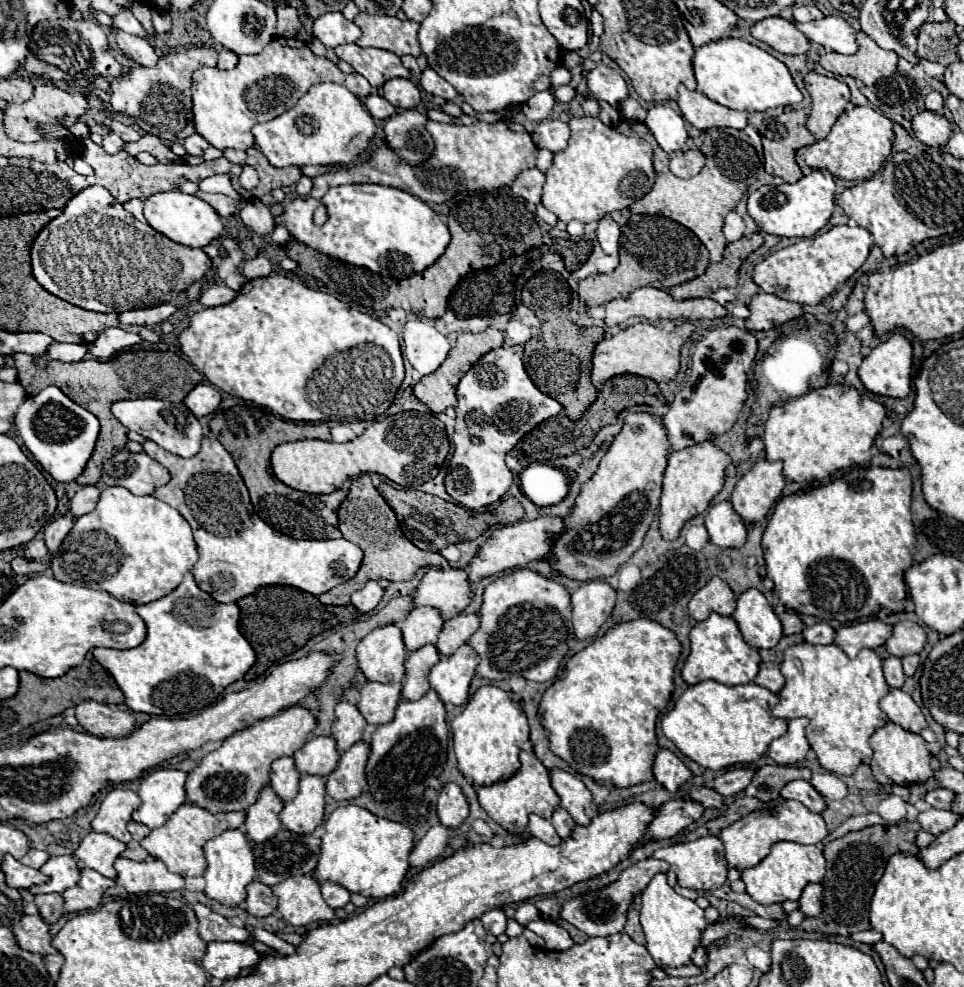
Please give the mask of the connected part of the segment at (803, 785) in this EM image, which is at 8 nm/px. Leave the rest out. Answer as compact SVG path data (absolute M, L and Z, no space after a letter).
M790 781L782 789L784 799L800 801L804 807L808 807L812 813L822 813L826 809L824 797L810 785L810 781Z

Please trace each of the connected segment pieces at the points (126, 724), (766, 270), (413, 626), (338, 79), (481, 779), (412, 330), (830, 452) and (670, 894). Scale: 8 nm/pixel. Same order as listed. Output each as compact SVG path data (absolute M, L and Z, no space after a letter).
M84 701L76 705L76 719L86 733L96 737L126 737L136 725L132 711L112 709L110 705L96 701Z
M836 225L826 233L818 233L808 239L774 251L754 269L754 283L772 295L800 305L818 305L828 299L848 277L852 277L868 259L872 247L872 235L858 225Z
M432 607L412 609L402 623L402 639L406 649L412 653L422 645L434 645L444 621L442 615Z
M276 37L258 55L242 55L238 65L230 71L216 67L202 67L192 77L192 111L196 131L216 149L242 149L254 145L252 127L256 123L270 121L284 111L292 109L312 85L332 81L350 89L358 99L366 99L372 93L370 83L354 73L342 73L336 63L312 53L308 43L298 39Z
M496 685L480 687L472 695L472 699L464 707L464 711L452 719L450 727L452 727L452 737L454 737L454 753L458 759L458 769L474 785L492 785L498 781L506 781L518 771L518 765L520 765L518 753L520 753L522 743L528 741L528 721L526 721L522 707L516 701L512 701L510 695L506 691L502 691L500 687L496 687Z
M416 319L404 327L404 357L420 375L434 373L450 351L448 339L434 325Z
M826 385L822 389L814 389L802 397L790 399L784 405L772 407L768 419L764 423L764 453L768 461L784 463L784 479L788 481L824 481L834 475L834 471L856 467L868 463L872 459L872 445L886 417L886 409L870 399L868 395L860 395L854 387L842 385Z
M658 873L642 891L640 925L646 935L646 949L658 967L682 967L692 963L692 953L700 945L700 937L708 927L704 911L690 899L678 895L668 883L666 875Z

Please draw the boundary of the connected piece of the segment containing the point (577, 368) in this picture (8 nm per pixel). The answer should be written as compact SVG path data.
M556 271L537 272L522 289L522 303L536 313L540 319L540 331L544 341L544 351L540 357L530 357L526 363L526 371L534 385L542 389L542 393L554 397L566 409L570 419L580 419L582 413L596 401L596 387L590 383L592 371L592 353L600 339L604 339L604 329L600 327L578 327L568 317L570 313L570 287L564 277Z

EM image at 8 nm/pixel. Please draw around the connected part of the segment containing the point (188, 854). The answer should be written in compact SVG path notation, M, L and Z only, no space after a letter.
M184 803L174 811L174 815L162 827L152 829L150 835L146 835L142 839L142 847L154 859L160 859L170 873L178 873L182 877L196 877L196 875L202 875L204 869L206 869L206 859L204 859L204 853L202 853L204 843L208 839L218 837L220 833L224 833L228 829L238 829L244 823L244 817L246 817L244 811L212 815L206 809L200 809L192 803Z

